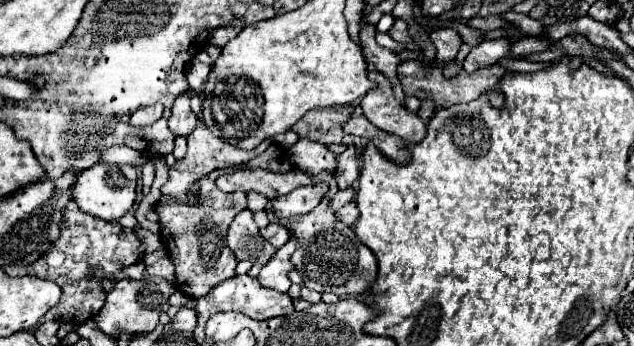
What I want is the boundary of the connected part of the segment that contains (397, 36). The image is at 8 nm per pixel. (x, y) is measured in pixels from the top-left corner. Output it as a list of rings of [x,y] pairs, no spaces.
[[[395,20],[393,28],[389,30],[389,36],[391,36],[393,40],[401,42],[401,44],[411,44],[411,42],[413,42],[413,38],[411,38],[409,32],[407,32],[407,22],[405,22],[405,20]]]

